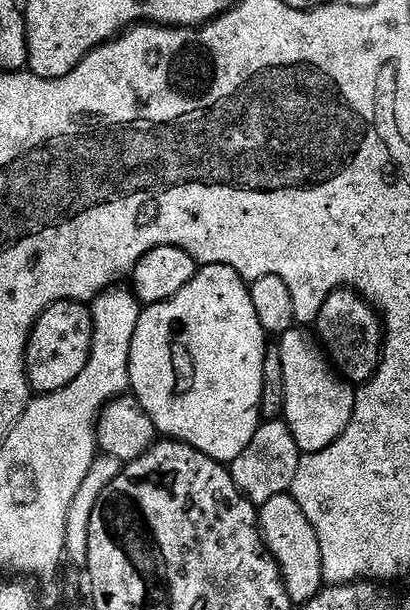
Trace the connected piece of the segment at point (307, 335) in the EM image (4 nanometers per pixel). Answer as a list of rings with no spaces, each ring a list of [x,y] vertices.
[[[303,327],[291,329],[278,338],[277,344],[281,351],[281,367],[285,367],[285,407],[282,420],[287,422],[293,439],[297,439],[300,454],[320,453],[325,451],[349,427],[349,419],[353,419],[355,406],[355,389],[337,372],[331,364],[322,344],[314,332]]]

